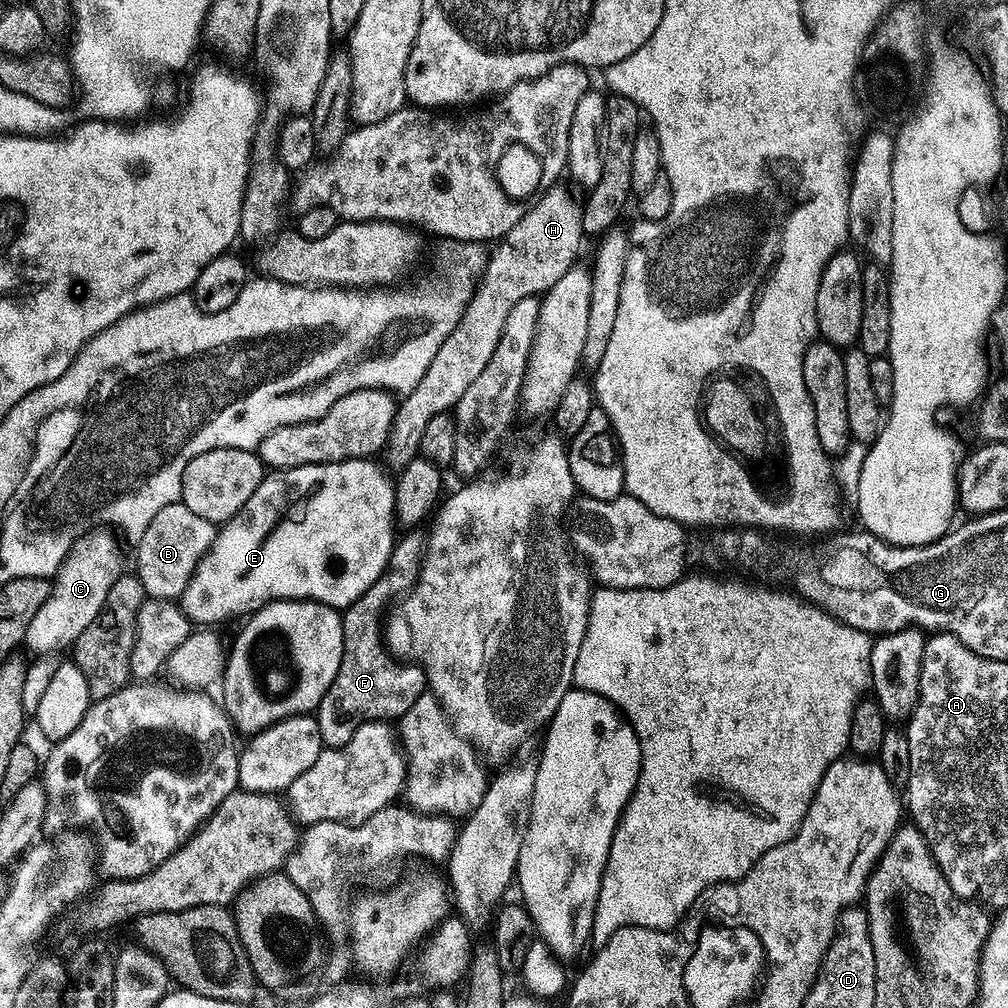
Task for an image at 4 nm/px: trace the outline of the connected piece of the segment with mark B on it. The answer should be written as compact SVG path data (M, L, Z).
M182 503L162 506L162 510L154 514L150 526L146 526L146 534L142 534L142 538L134 544L134 575L142 582L145 597L179 601L199 563L210 550L217 531L217 525L206 522L206 518L201 518L199 514L194 514L190 506Z

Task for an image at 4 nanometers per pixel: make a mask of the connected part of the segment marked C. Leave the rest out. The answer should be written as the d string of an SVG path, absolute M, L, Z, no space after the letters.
M89 534L73 549L71 555L64 560L59 572L54 577L52 596L42 604L42 610L34 614L30 626L26 626L23 647L33 652L33 657L48 658L51 652L71 649L78 634L98 618L102 606L106 602L106 594L110 594L110 586L122 574L120 556L116 548L104 536Z

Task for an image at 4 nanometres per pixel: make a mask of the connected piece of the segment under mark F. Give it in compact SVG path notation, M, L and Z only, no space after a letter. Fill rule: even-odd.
M408 530L403 534L405 536L401 540L399 537L393 543L388 565L378 582L374 582L374 586L370 586L370 590L366 590L366 594L359 596L349 608L343 609L340 618L344 639L342 662L334 682L330 682L330 690L326 690L320 707L314 713L320 736L329 748L341 748L350 742L358 726L371 720L399 721L426 690L424 672L419 664L397 660L384 643L382 621L394 602L411 592L416 585L424 552L428 549L428 537L424 532Z

